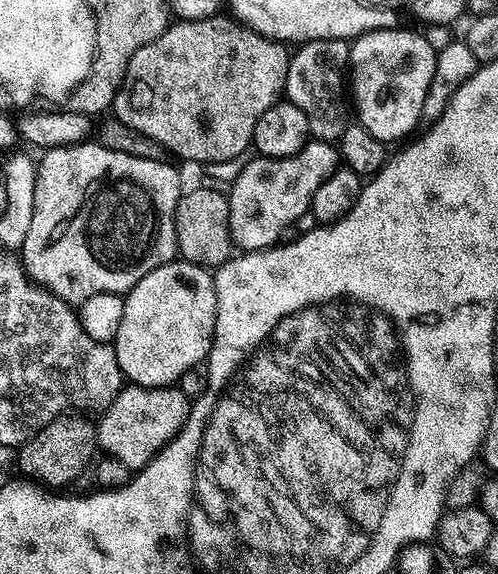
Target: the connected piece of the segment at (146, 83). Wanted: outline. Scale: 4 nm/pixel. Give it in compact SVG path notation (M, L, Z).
M215 16L212 18L192 18L189 20L178 20L166 27L166 31L152 44L144 44L126 69L126 79L123 80L118 94L114 97L112 114L115 114L124 125L130 130L135 130L138 134L143 134L146 138L151 138L154 142L159 142L166 150L171 150L178 158L183 158L186 162L230 162L233 158L238 158L247 149L251 149L256 124L268 108L272 108L274 103L283 97L286 88L286 77L290 67L291 51L283 43L274 41L273 38L260 36L254 30L250 30L241 22L235 22L233 17Z

